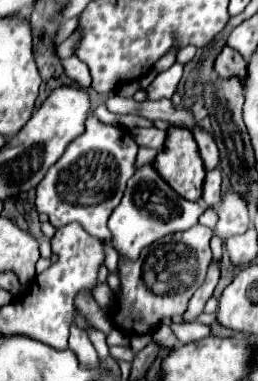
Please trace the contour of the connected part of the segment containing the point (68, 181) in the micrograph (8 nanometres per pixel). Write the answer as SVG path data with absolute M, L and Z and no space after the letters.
M89 115L85 121L85 133L67 147L63 157L37 185L37 213L45 213L55 227L77 221L83 225L83 229L87 229L87 233L107 243L111 239L107 221L123 199L123 189L131 179L131 173L135 173L135 155L137 145L131 137L131 131L103 125L93 115Z

